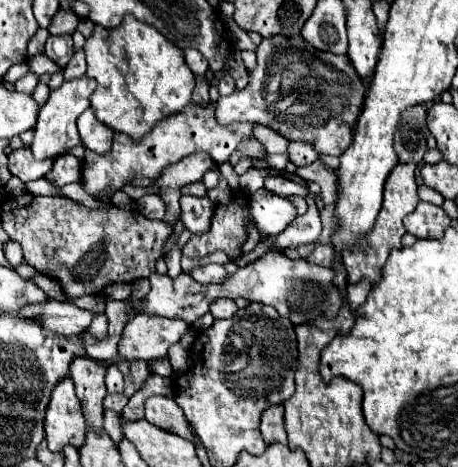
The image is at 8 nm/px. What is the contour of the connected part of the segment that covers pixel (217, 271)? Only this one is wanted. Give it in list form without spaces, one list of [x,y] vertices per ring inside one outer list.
[[[209,263],[209,265],[193,269],[191,277],[195,277],[197,283],[223,283],[229,277],[229,273],[227,273],[227,269],[223,265]]]

